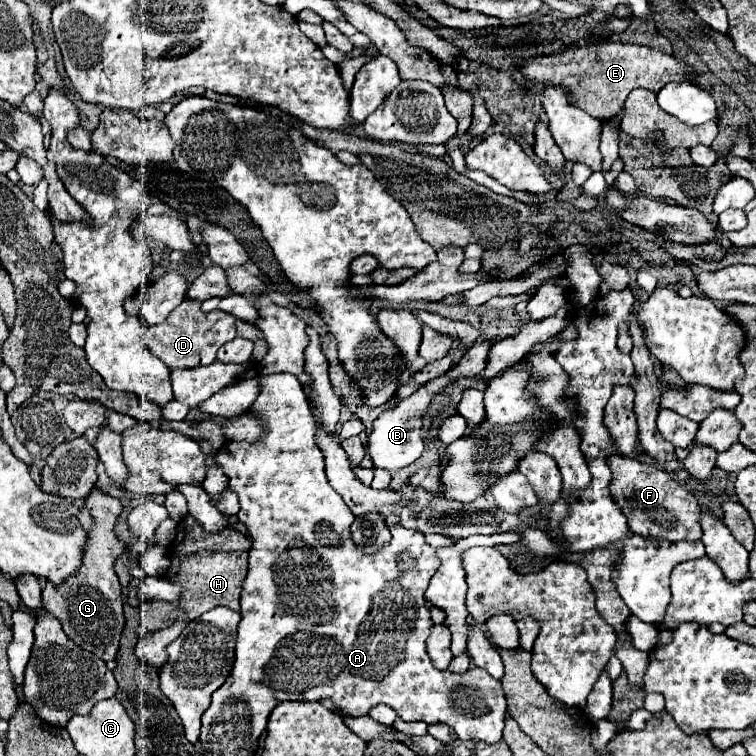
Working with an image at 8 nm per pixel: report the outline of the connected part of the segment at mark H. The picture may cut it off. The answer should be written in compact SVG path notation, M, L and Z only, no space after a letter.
M187 515L177 525L177 535L169 545L171 567L165 571L165 577L177 581L183 589L181 605L185 607L185 619L197 619L213 607L229 607L239 611L241 583L247 577L247 553L251 549L251 537L227 527L219 535L207 535L199 521L193 515Z

